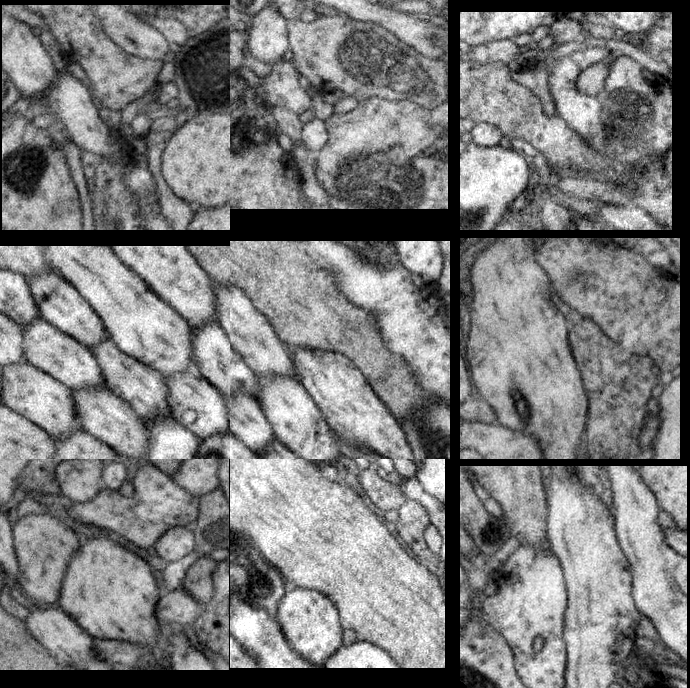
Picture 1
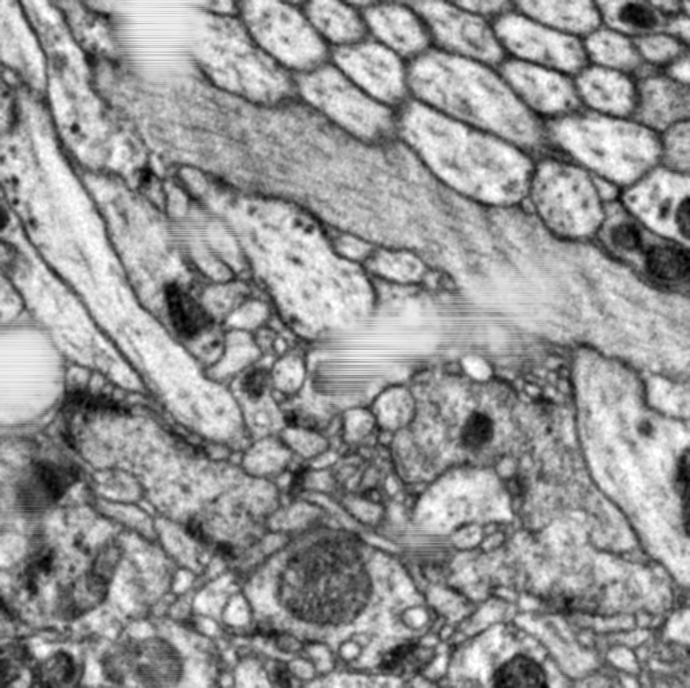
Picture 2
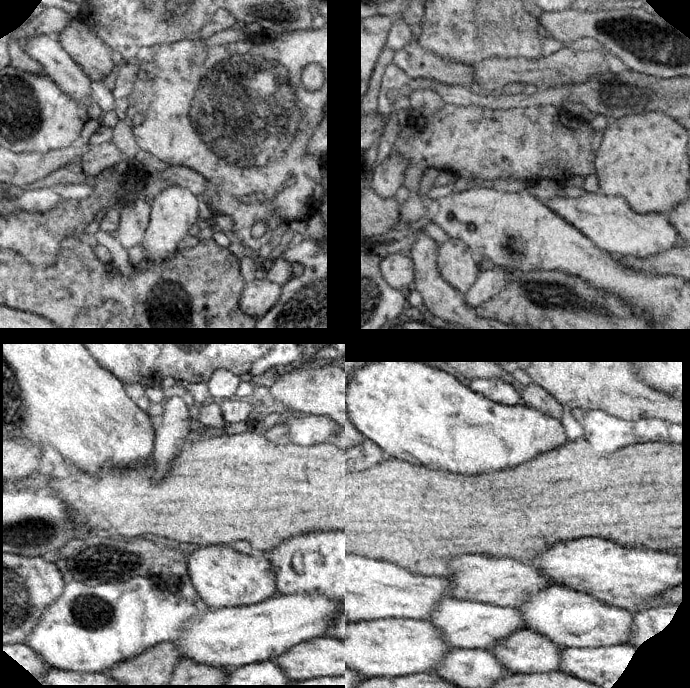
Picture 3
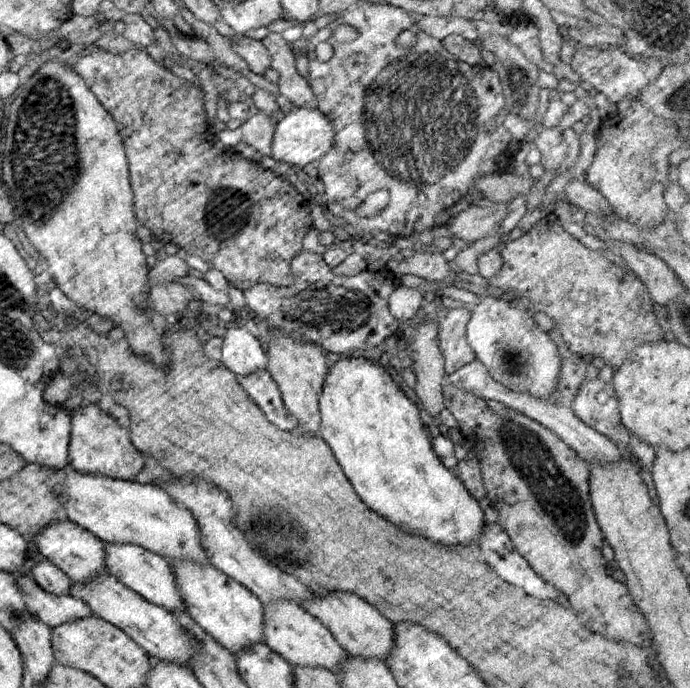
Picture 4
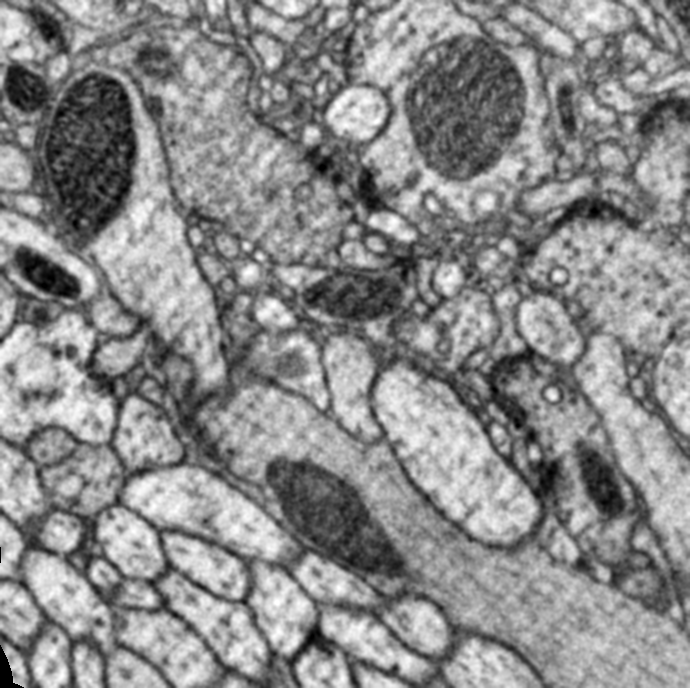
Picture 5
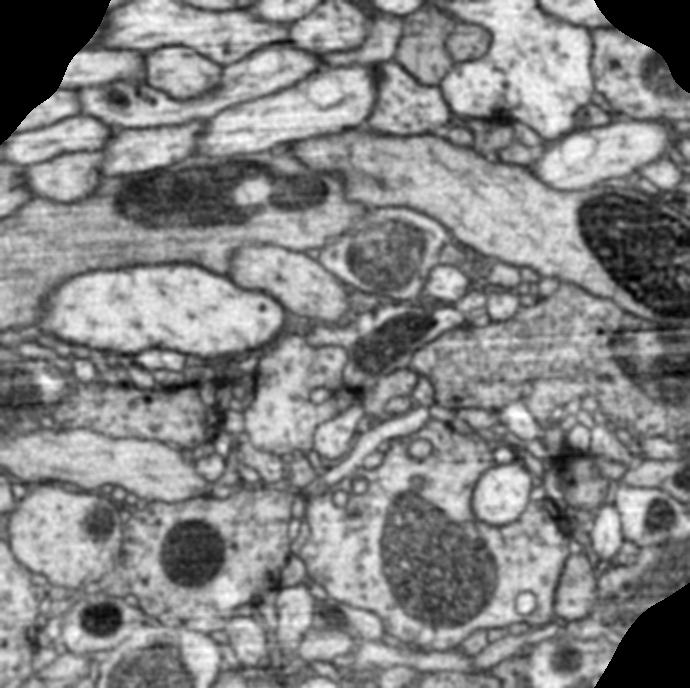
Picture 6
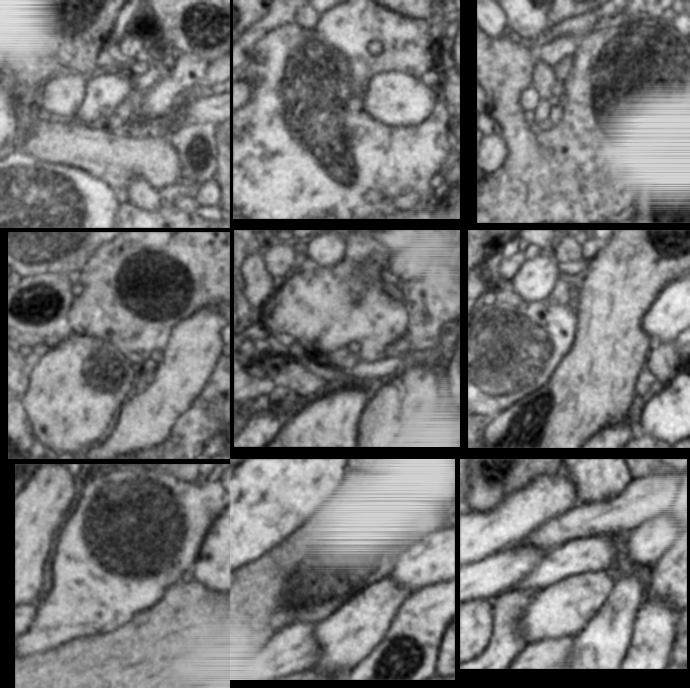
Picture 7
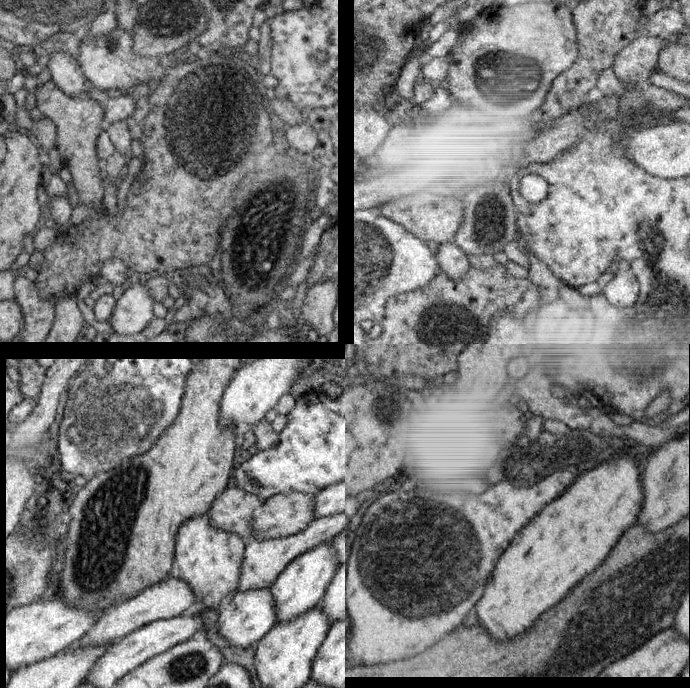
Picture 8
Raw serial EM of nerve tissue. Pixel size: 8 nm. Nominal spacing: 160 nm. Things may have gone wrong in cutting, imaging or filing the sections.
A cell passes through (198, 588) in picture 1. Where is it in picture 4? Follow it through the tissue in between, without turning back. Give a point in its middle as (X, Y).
(454, 325)

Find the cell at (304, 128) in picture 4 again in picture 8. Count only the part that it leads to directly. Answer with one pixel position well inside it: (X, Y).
(675, 149)

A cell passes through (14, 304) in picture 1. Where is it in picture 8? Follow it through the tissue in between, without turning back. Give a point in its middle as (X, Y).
(151, 640)

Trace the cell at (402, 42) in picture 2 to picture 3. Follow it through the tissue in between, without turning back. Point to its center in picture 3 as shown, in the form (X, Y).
(473, 669)

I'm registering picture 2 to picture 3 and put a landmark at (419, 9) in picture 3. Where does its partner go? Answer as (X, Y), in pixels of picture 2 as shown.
(148, 603)

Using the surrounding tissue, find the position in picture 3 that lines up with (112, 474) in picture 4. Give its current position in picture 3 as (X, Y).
(267, 599)

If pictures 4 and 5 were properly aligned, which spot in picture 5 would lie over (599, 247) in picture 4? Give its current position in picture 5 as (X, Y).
(642, 229)

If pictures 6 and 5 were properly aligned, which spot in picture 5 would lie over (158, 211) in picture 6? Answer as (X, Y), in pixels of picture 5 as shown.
(403, 557)

